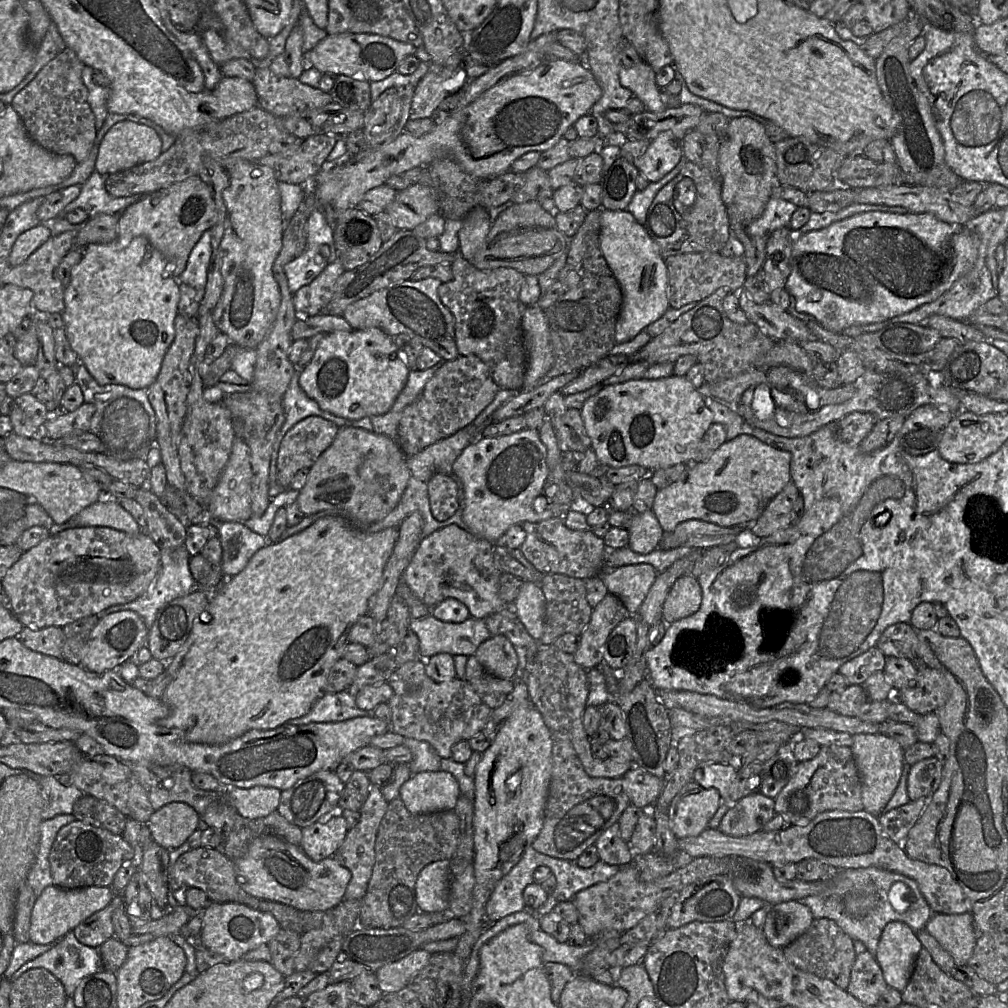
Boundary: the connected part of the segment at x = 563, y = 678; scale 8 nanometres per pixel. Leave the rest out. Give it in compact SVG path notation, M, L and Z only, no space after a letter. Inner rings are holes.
M539 642L539 650L526 676L526 684L529 700L541 713L546 726L552 732L569 733L576 754L590 777L621 778L634 766L633 760L610 757L599 760L592 755L591 737L585 732L583 726L583 714L589 695L587 670L574 661L573 654L561 651L554 644L545 645Z

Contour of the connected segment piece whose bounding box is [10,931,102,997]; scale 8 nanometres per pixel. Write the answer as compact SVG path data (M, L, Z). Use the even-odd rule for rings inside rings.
M69 931L51 949L24 963L10 981L32 968L44 968L51 972L63 984L66 995L73 997L81 979L102 968L102 960L97 948L82 944L74 932Z

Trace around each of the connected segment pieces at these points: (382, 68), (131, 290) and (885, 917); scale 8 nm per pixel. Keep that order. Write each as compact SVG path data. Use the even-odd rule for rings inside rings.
M366 33L327 35L311 51L313 67L322 74L345 75L369 83L381 81L394 72L417 48L389 37Z
M137 236L128 244L121 244L116 238L110 243L88 244L84 249L81 261L71 271L69 284L64 289L65 309L62 318L65 325L67 339L71 348L78 354L80 363L84 364L94 379L102 386L120 384L132 389L147 389L157 378L166 351L174 340L174 320L180 299L179 284L177 276L171 270L166 272L169 261L165 256L151 246L144 236Z
M878 867L838 869L833 871L828 876L827 888L824 891L818 895L808 896L798 901L810 908L815 919L831 919L852 940L863 942L875 959L882 931L889 922L904 922L916 933L925 928L926 923L934 914L922 895L918 884L913 879ZM851 890L877 893L876 906L862 918L855 918L845 911L844 897Z

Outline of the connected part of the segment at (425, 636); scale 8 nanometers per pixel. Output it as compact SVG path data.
M429 614L420 619L411 619L410 628L419 639L419 658L423 660L439 653L473 656L478 646L491 636L484 619L474 617L453 623L440 621Z

